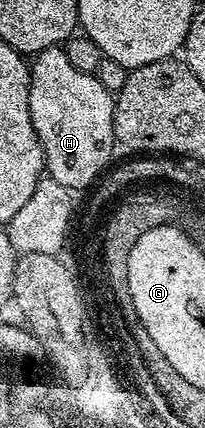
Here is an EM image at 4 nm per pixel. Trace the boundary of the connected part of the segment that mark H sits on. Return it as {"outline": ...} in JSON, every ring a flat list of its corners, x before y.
{"outline":[[61,46,47,48,32,59,29,72,31,120,45,153,45,169,48,177,59,180,59,182,69,182,70,192,84,191,91,184,97,170,101,170,105,158,109,158,107,148,111,139,111,119,115,98,114,95,105,98,106,90,103,84,99,84,96,74,88,74,75,68,75,64,67,60]]}

